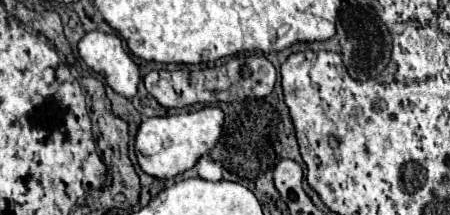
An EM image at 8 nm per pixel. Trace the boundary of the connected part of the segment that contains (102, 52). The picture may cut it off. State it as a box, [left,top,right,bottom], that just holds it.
[78,31,140,99]

